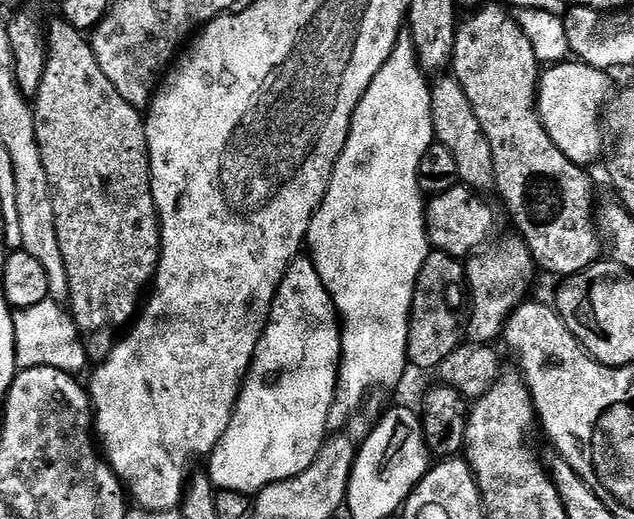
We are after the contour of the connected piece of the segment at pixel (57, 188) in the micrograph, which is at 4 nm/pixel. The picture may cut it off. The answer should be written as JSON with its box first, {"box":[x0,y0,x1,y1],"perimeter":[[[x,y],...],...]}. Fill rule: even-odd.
{"box":[34,21,160,336],"perimeter":[[[63,21],[47,24],[46,27],[47,59],[45,61],[44,76],[40,87],[34,96],[34,114],[36,116],[36,140],[38,149],[42,153],[42,165],[46,165],[46,177],[50,181],[52,200],[54,201],[54,213],[56,214],[56,228],[58,229],[58,245],[62,249],[62,261],[66,265],[66,277],[68,278],[67,302],[72,303],[70,314],[76,321],[85,336],[100,335],[111,327],[123,328],[133,322],[138,308],[142,303],[140,290],[151,284],[156,266],[160,263],[160,216],[156,213],[156,202],[152,196],[152,180],[148,174],[148,142],[144,132],[144,119],[137,108],[132,107],[110,85],[106,73],[98,65],[98,61],[92,52],[91,42],[81,32],[75,31],[71,25]]]}

